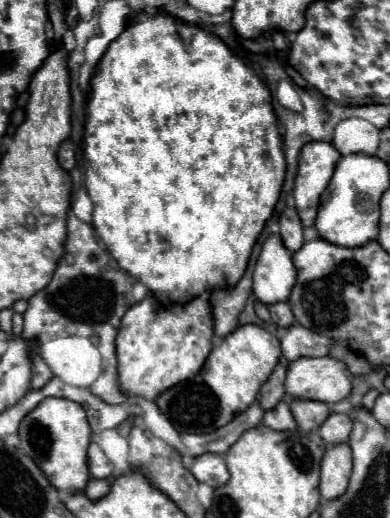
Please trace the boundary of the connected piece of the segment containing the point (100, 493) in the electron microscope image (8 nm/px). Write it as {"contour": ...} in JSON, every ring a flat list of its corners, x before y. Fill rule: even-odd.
{"contour":[[108,477,108,479,90,479,88,487,86,487,86,495,90,501,98,501,102,497,108,495,110,487,114,483,114,477]]}

